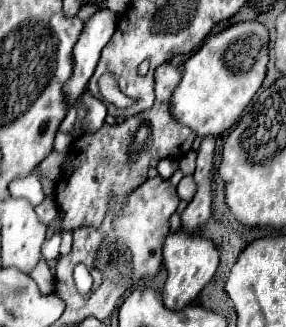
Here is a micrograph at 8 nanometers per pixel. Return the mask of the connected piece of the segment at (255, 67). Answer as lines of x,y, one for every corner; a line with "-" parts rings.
259,21
237,23
207,37
183,65
181,83
173,91
169,105
171,115
199,137
219,137
229,131
265,79
267,49
269,33

